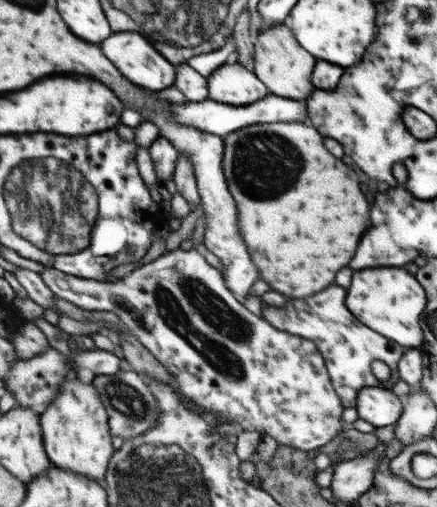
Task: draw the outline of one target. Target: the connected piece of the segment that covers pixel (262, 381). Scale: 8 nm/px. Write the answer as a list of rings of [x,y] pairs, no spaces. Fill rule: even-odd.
[[[181,247],[170,250],[156,260],[132,270],[122,279],[116,280],[116,282],[84,279],[54,268],[44,268],[39,274],[56,297],[66,299],[66,301],[70,301],[70,303],[74,303],[76,307],[86,309],[86,311],[112,311],[112,313],[116,313],[121,323],[124,323],[124,325],[131,329],[132,332],[137,335],[140,343],[144,345],[152,355],[156,356],[156,358],[160,360],[160,363],[164,364],[166,371],[170,372],[172,379],[176,381],[177,389],[193,403],[200,405],[202,409],[207,409],[209,413],[215,413],[217,418],[229,419],[229,421],[233,421],[233,424],[238,424],[244,431],[261,431],[262,435],[270,435],[270,437],[276,439],[279,445],[292,447],[306,453],[326,445],[326,443],[332,441],[338,433],[342,433],[342,431],[346,431],[346,429],[351,427],[344,426],[344,423],[342,423],[342,413],[345,408],[341,405],[340,399],[335,393],[334,386],[332,386],[328,370],[324,363],[324,358],[322,354],[320,354],[320,351],[318,351],[316,343],[304,337],[292,335],[284,330],[276,329],[262,316],[257,316],[250,312],[244,304],[242,304],[242,300],[238,299],[238,297],[227,288],[222,273],[208,264],[206,259],[196,250],[183,250]]]

